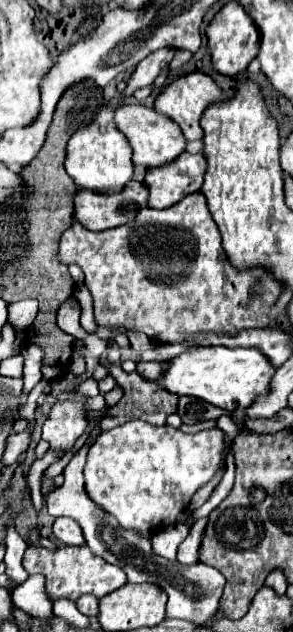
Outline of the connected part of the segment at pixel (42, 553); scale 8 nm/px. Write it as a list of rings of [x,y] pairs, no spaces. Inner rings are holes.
[[[30,545],[24,553],[24,567],[28,573],[46,575],[46,589],[48,589],[52,601],[56,597],[68,597],[68,599],[76,601],[84,593],[96,595],[100,599],[100,597],[120,589],[126,583],[124,571],[120,571],[120,567],[104,563],[104,559],[100,559],[98,555],[92,555],[92,551],[88,547],[60,547],[54,553],[54,551],[48,551],[46,547]]]

